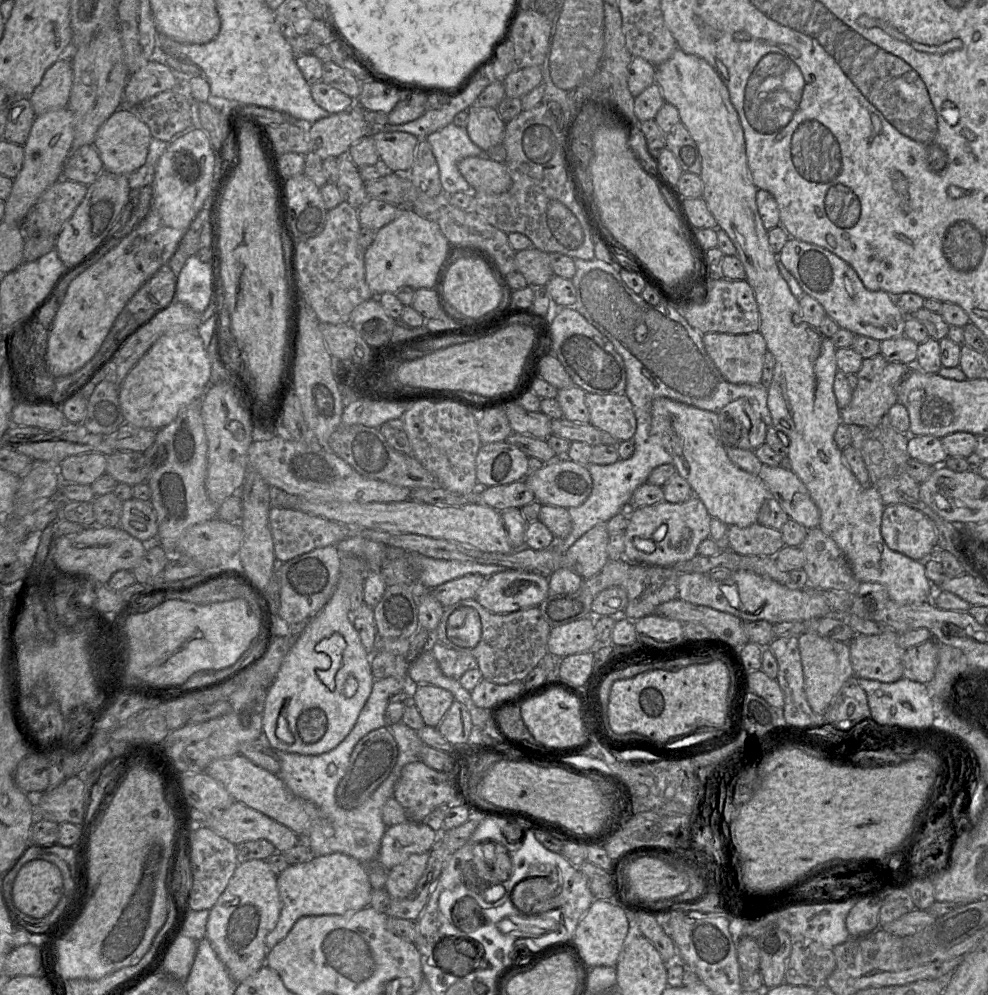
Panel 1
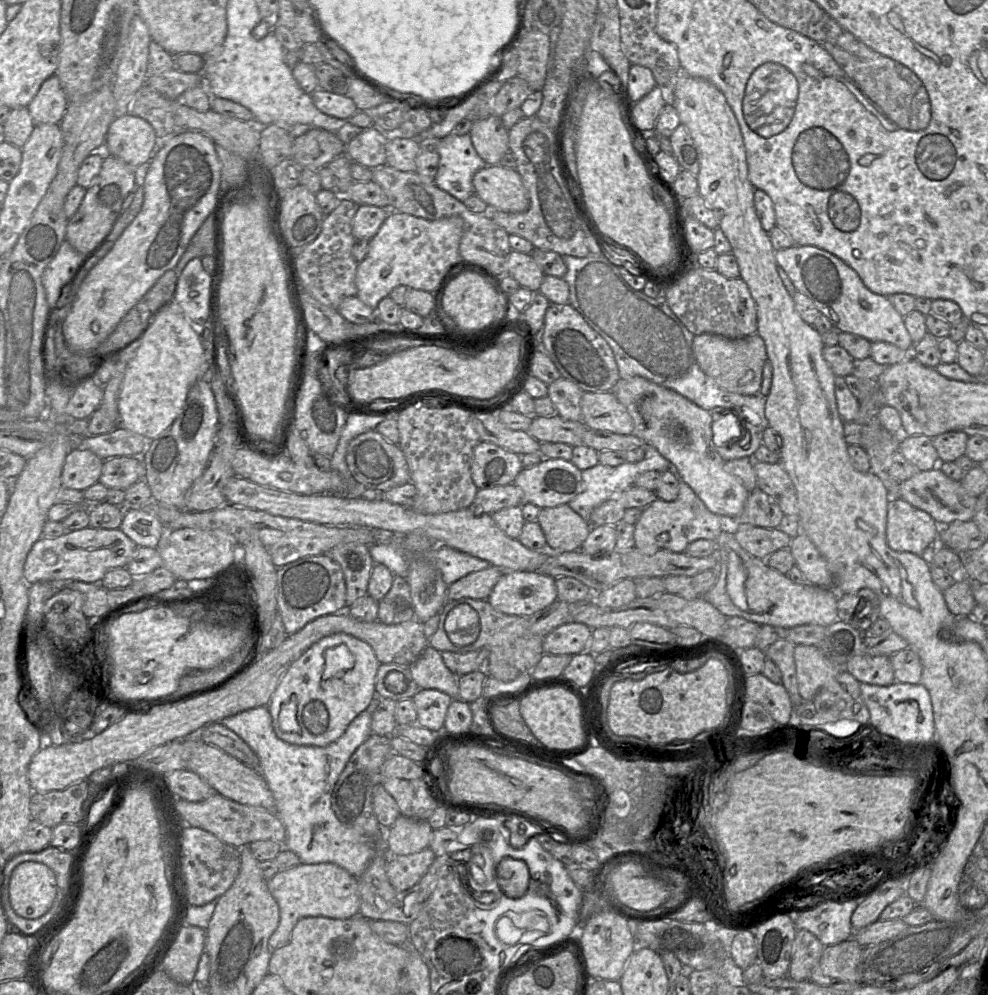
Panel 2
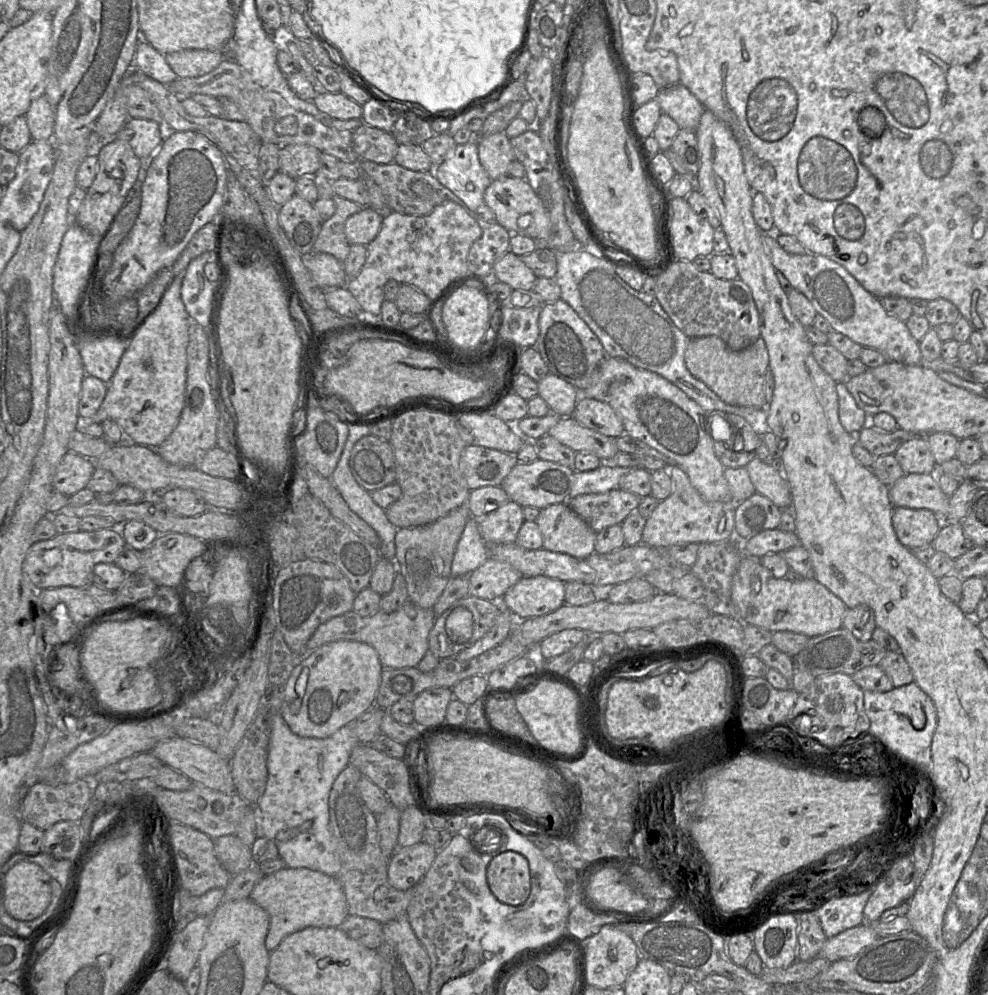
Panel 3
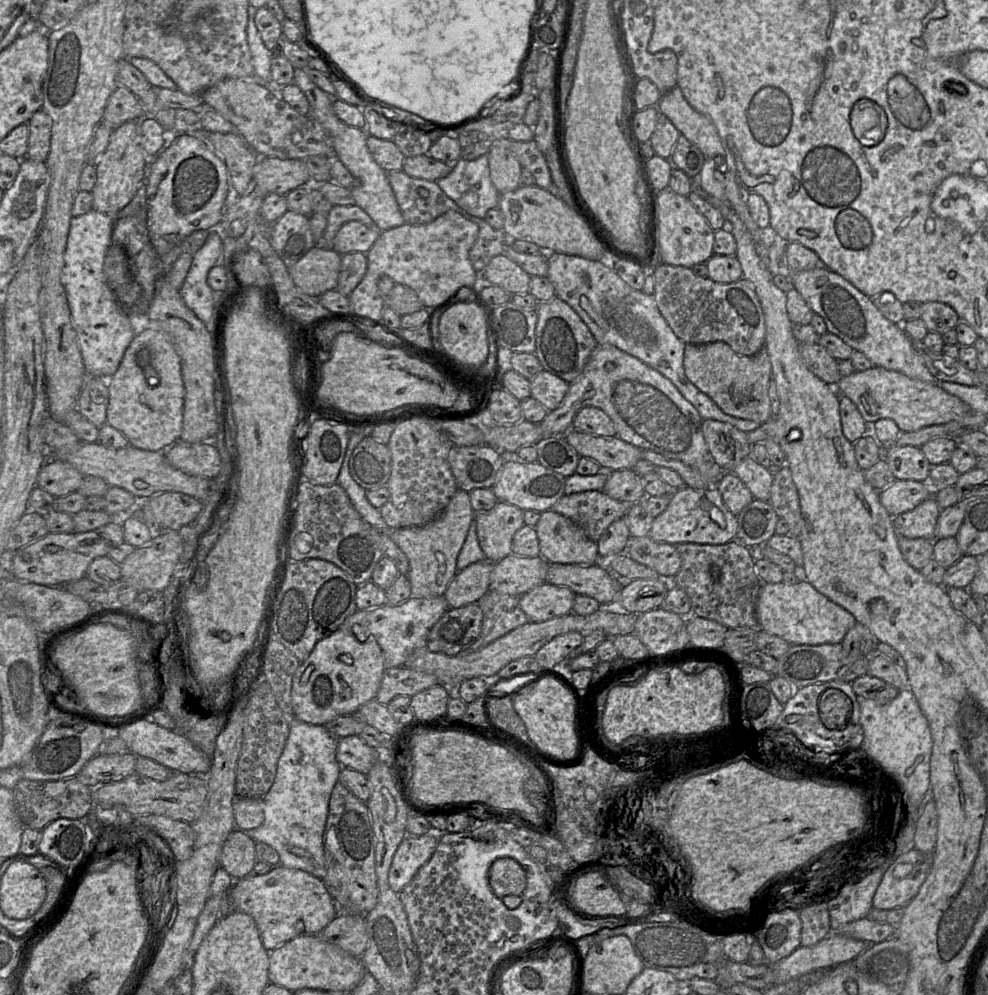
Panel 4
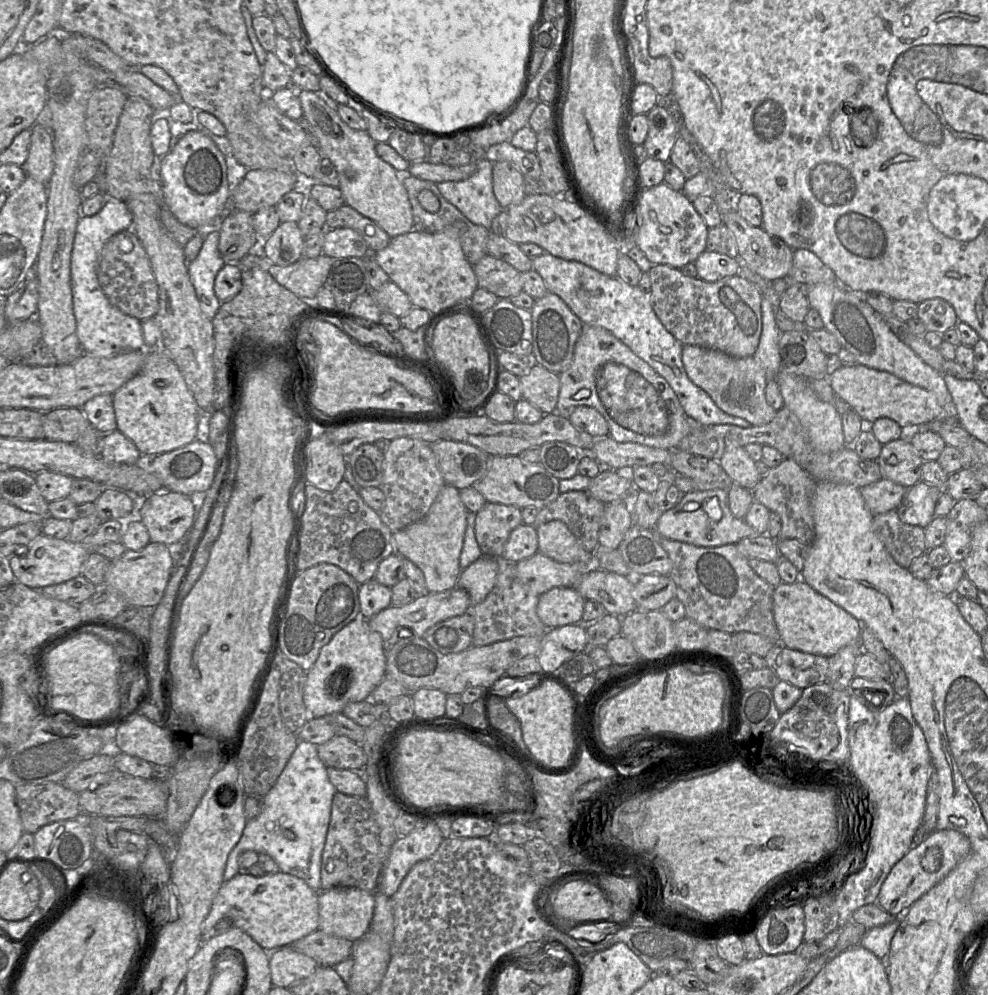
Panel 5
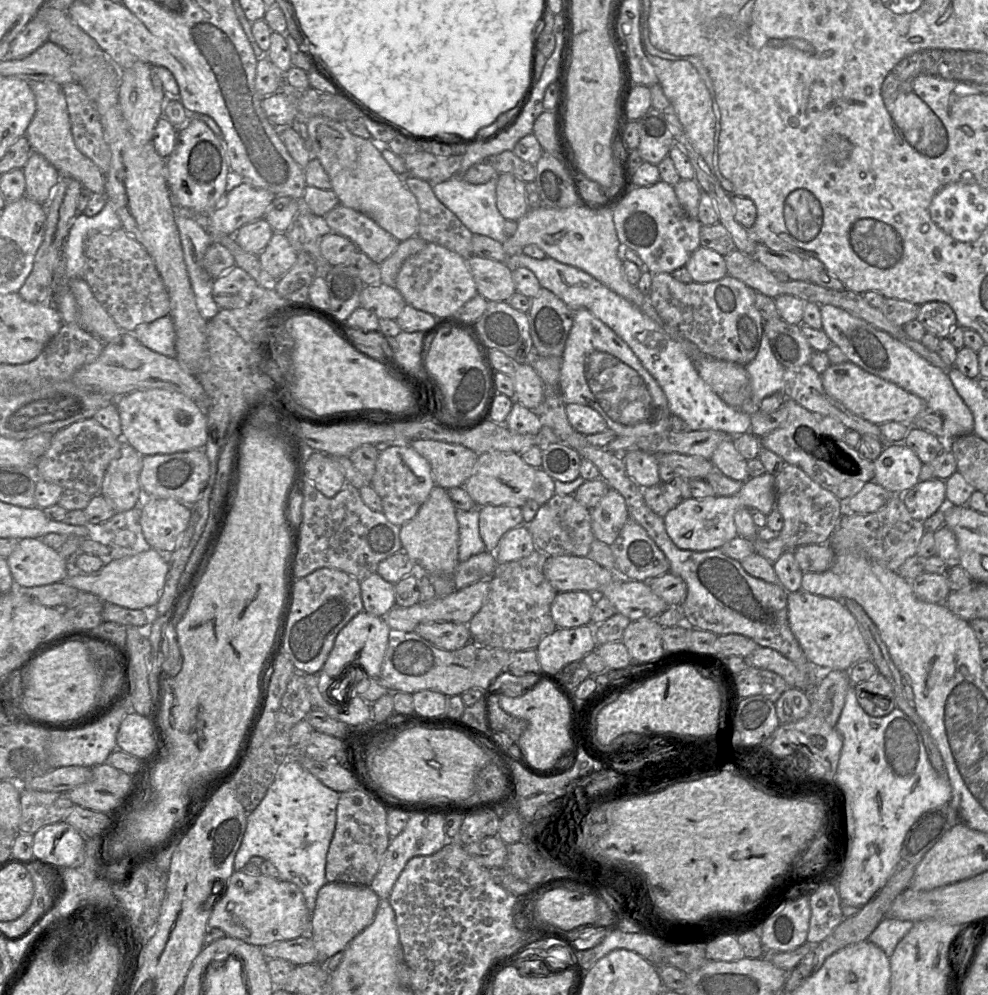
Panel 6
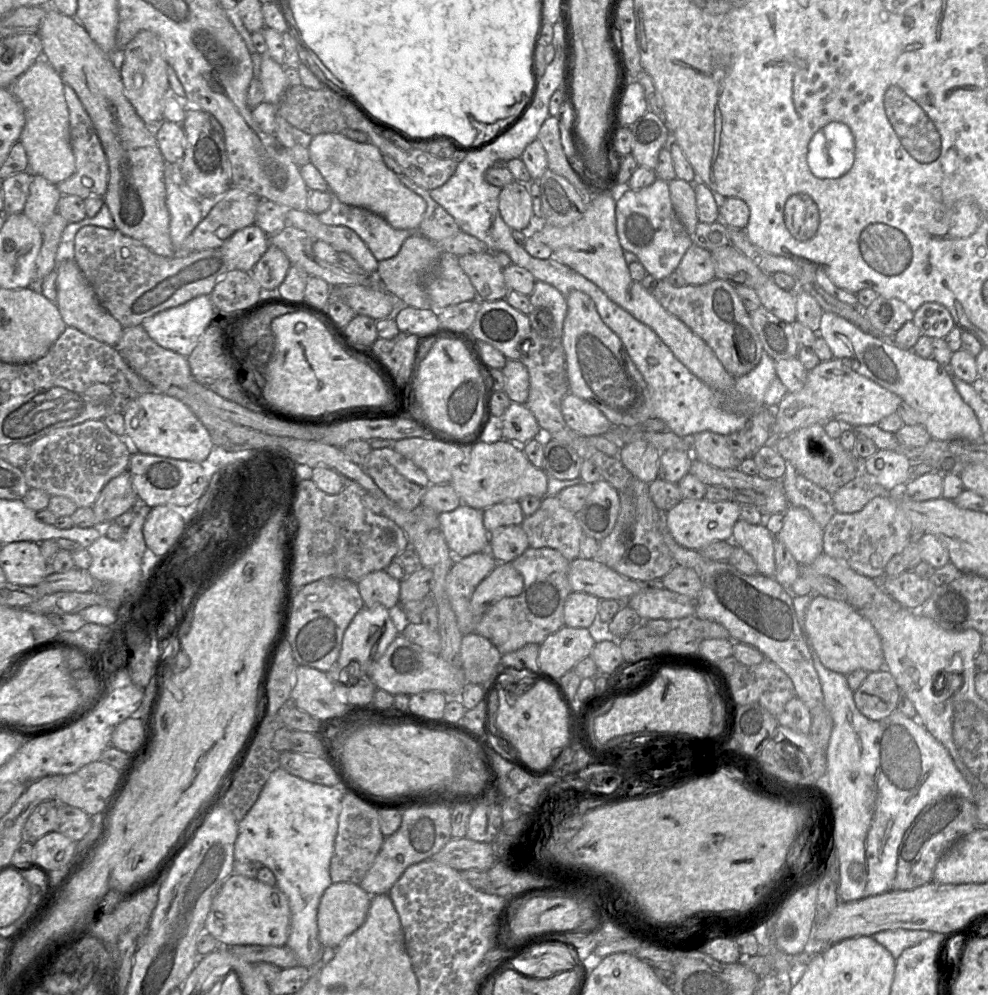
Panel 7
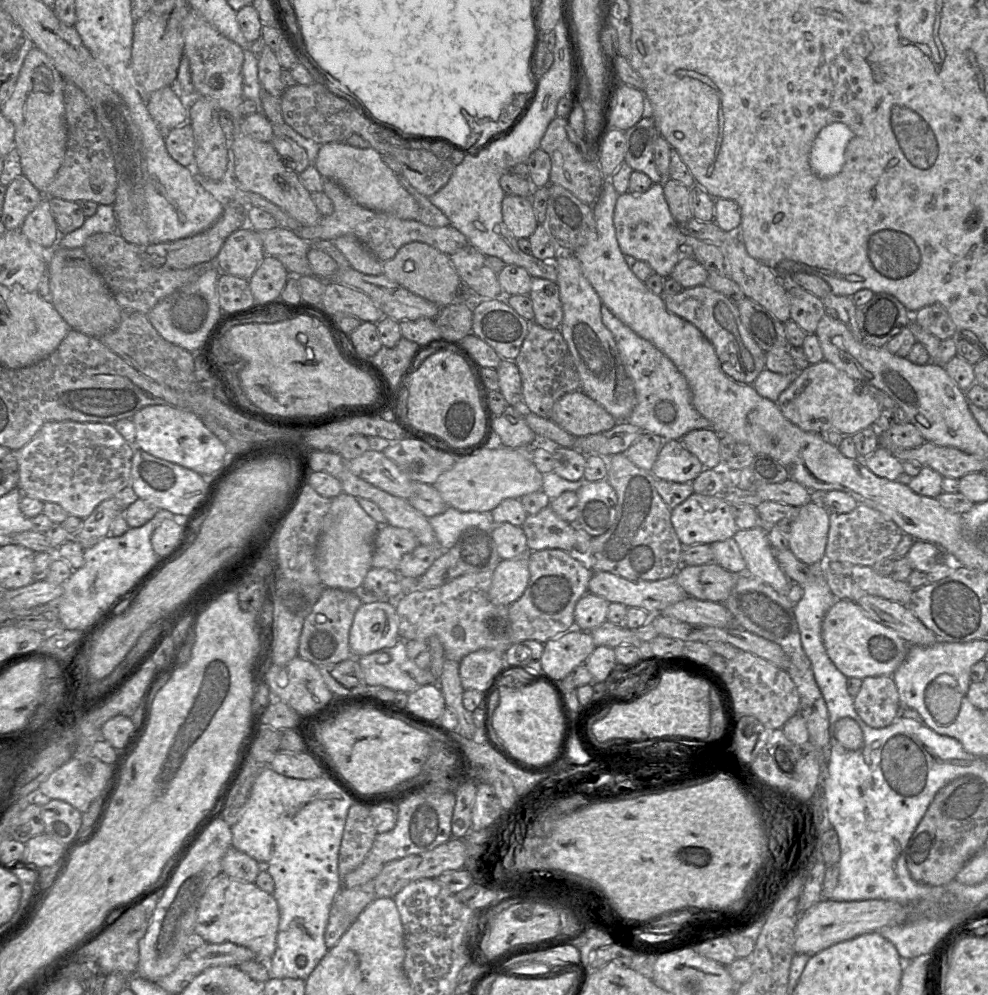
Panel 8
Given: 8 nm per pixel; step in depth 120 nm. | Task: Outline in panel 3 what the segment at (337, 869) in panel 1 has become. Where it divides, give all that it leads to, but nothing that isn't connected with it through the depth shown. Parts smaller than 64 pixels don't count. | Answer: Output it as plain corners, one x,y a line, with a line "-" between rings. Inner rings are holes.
285,867
264,876
249,898
269,915
270,925
265,940
269,952
274,951
292,933
308,927
339,927
349,916
346,897
337,878
308,868

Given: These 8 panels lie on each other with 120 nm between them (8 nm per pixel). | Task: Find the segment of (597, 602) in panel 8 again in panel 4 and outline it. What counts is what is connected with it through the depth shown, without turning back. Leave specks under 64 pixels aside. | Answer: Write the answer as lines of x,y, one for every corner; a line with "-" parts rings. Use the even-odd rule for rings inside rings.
544,582
519,597
529,621
541,622
572,612
576,594
566,586

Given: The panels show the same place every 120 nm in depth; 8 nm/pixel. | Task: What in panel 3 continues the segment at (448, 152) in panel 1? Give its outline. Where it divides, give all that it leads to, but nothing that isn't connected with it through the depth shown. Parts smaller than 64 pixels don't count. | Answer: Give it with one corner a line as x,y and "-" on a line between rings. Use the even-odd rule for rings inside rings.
476,139
457,144
441,165
434,166
434,174
473,211
484,203
484,193
493,181
480,163

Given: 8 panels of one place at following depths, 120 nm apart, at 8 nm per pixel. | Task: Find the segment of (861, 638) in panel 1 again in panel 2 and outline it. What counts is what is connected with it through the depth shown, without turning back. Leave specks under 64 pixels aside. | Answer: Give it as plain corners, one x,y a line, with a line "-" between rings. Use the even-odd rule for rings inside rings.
854,656
845,664
844,669
860,683
888,686
895,682
889,656

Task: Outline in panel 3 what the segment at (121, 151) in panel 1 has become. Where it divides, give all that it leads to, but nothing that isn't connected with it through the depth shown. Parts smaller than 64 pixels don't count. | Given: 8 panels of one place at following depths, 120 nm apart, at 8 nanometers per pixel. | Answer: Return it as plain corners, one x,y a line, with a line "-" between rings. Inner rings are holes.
128,118
120,133
115,137
128,142
139,159
150,155
163,139
158,123
140,118

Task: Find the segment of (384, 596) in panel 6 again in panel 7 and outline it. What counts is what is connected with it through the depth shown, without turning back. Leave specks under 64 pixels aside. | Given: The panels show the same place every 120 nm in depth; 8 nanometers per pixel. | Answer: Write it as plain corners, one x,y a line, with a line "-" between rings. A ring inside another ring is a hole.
385,570
373,571
358,582
358,590
364,607
382,605
388,610
400,604
400,582
391,577

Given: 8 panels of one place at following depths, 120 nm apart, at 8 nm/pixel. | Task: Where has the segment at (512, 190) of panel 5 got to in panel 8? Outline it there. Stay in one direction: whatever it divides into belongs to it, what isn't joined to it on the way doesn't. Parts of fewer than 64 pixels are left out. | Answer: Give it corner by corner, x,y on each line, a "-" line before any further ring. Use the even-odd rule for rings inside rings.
505,195
502,215
507,228
515,238
529,238
539,223
529,197

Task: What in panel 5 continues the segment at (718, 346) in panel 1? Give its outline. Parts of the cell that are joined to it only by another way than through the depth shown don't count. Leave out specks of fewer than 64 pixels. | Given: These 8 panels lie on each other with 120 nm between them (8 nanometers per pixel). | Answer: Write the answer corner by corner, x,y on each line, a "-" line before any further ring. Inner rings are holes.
683,345
682,362
689,379
708,393
725,413
743,418
751,426
763,426
774,419
777,411
768,404
765,396
768,376
753,356
738,358
718,350

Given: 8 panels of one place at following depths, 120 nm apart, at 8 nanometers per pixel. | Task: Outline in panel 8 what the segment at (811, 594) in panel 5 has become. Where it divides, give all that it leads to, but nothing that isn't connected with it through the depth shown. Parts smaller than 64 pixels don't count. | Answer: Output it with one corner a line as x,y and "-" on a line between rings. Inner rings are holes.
839,600
825,614
821,634
826,653
847,678
893,675
904,661
909,644
897,632
869,618
853,601

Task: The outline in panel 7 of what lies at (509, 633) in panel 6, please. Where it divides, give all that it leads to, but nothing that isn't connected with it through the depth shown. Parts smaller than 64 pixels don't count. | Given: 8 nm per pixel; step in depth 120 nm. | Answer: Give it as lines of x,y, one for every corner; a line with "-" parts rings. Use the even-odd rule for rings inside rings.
529,547
522,555
513,560
511,564
523,577
523,590
517,596
502,598
492,605
481,615
474,632
489,639
502,655
516,651
530,643
540,645
550,634
563,627
565,625
565,601
572,592
568,580
570,561
555,549

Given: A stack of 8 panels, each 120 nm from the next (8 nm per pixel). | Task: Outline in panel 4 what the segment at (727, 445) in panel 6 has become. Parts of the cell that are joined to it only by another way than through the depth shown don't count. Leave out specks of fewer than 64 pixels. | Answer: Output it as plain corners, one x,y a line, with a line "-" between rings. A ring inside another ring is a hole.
748,456
737,464
732,470
750,490
754,499
768,501
773,482
773,471
757,463

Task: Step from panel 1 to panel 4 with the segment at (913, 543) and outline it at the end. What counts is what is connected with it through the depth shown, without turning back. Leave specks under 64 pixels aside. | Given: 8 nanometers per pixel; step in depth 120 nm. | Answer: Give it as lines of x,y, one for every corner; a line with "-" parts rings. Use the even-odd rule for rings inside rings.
930,496
914,509
893,517
897,535
906,538
935,539
935,528
941,509
935,499

